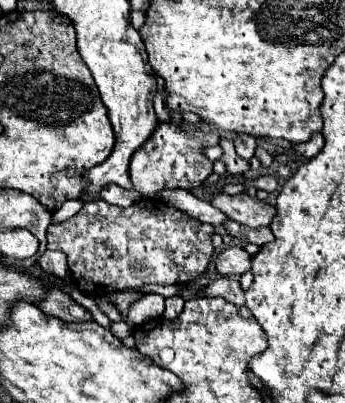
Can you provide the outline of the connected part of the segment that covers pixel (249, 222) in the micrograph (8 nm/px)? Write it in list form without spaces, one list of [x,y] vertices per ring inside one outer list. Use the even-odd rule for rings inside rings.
[[[216,190],[212,194],[210,204],[214,208],[218,208],[220,212],[224,212],[230,220],[236,220],[242,226],[248,228],[260,228],[260,226],[270,226],[276,208],[270,206],[268,202],[258,202],[256,198],[250,198],[246,192],[236,194],[236,196],[228,196],[222,190]]]

